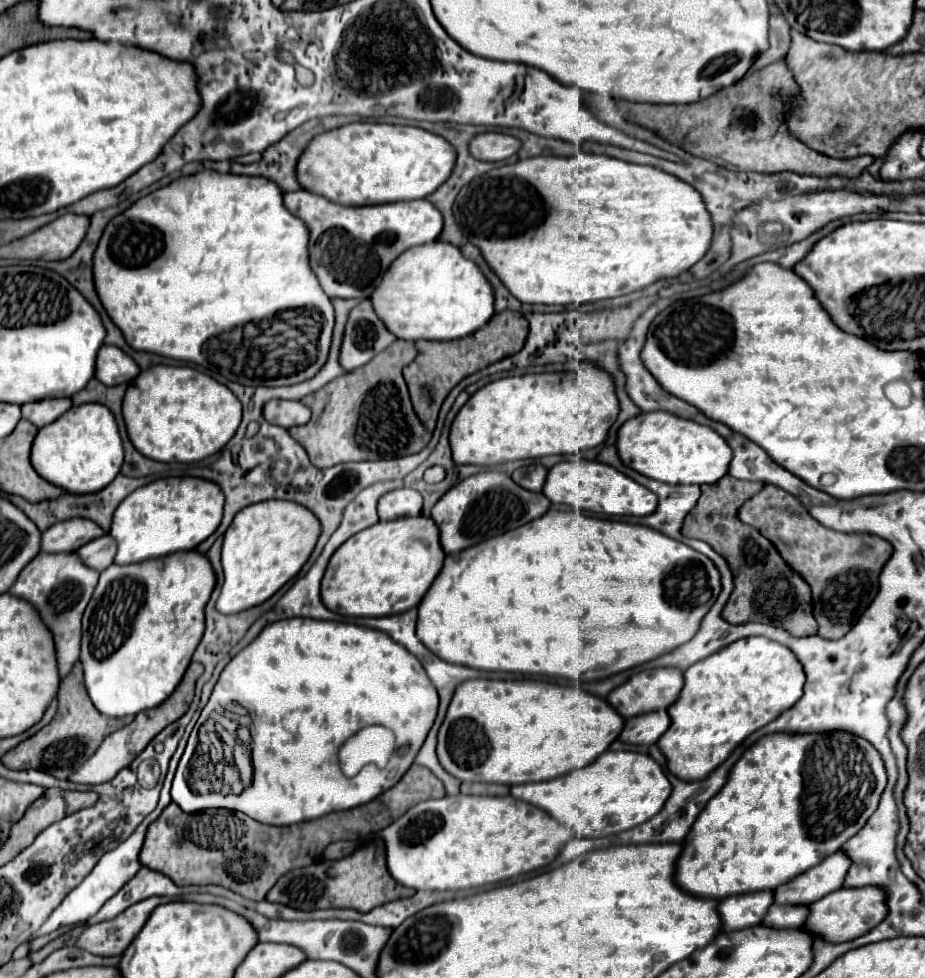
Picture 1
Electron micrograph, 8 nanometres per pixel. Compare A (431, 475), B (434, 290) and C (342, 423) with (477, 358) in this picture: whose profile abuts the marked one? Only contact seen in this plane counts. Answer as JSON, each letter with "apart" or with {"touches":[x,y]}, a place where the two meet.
{"A":"apart","B":{"touches":[458,337]},"C":{"touches":[408,391]}}

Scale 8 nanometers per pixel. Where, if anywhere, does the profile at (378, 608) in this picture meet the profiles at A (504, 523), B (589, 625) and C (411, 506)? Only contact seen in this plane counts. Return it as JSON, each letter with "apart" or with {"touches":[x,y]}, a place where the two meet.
{"A":{"touches":[438,535]},"B":{"touches":[431,582]},"C":{"touches":[399,517]}}

